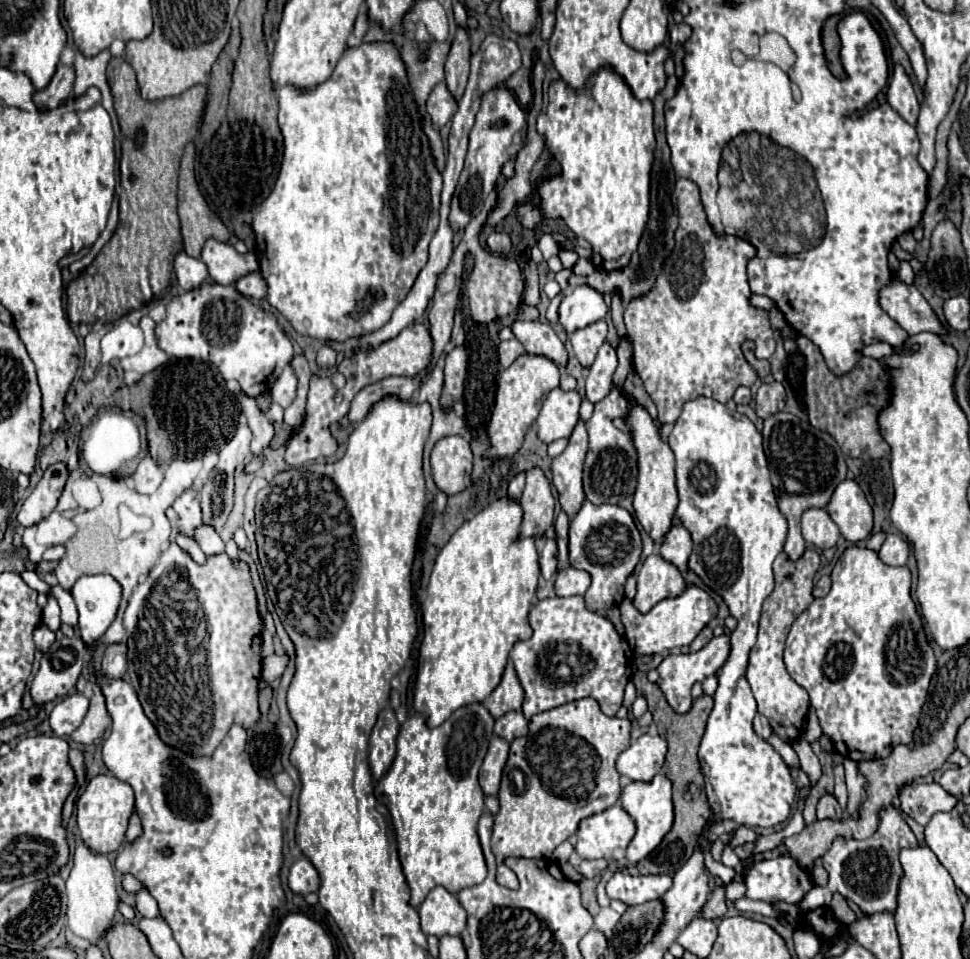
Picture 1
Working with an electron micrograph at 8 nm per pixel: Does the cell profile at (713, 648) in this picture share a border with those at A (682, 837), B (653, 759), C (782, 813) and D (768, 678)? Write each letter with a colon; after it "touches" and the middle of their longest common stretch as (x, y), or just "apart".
A: touches (668, 702)
B: apart
C: touches (728, 654)
D: apart

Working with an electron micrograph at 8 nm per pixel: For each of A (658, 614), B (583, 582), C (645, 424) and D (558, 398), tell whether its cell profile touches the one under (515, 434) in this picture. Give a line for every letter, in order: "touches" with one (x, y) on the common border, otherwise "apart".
A: apart
B: apart
C: apart
D: touches (542, 403)

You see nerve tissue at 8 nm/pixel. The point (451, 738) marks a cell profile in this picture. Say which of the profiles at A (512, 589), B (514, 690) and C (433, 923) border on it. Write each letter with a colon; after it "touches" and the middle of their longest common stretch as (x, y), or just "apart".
A: touches (447, 717)
B: touches (488, 711)
C: touches (435, 887)

